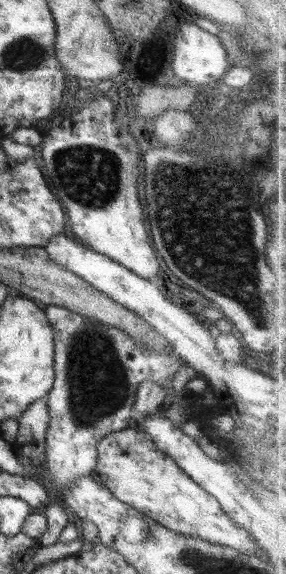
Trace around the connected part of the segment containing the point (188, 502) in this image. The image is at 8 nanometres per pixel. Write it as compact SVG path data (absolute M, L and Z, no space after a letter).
M130 426L103 436L97 445L97 457L98 463L92 475L95 475L115 498L159 522L170 531L231 547L247 555L261 553L255 538L235 524L229 518L229 514L223 511L220 503L185 475L181 467L175 463L175 459L163 453L145 431Z

